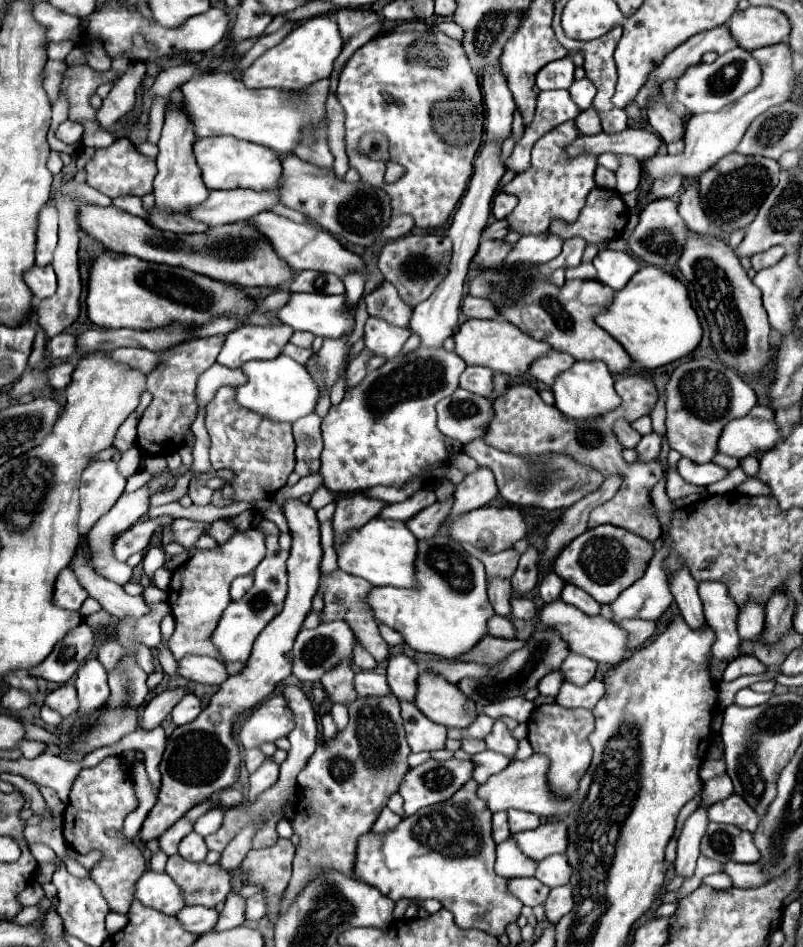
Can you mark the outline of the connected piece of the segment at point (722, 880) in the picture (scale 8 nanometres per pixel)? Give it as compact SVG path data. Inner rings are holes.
M717 872L717 874L709 874L703 878L705 886L711 886L711 888L717 888L717 890L727 890L731 886L731 882L727 882L727 874L723 872Z

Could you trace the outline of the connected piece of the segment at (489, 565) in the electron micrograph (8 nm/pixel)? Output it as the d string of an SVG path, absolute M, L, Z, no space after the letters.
M463 544L463 548L479 558L485 566L485 572L487 572L487 578L493 578L493 576L501 576L501 578L511 578L513 572L517 570L517 562L519 562L519 554L515 550L505 550L505 552L497 552L497 554L487 554L471 544Z

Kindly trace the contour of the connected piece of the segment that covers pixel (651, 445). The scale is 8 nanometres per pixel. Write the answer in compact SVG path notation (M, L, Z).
M655 432L643 436L635 446L635 452L639 454L639 462L653 462L659 456L659 450L661 450L661 436Z

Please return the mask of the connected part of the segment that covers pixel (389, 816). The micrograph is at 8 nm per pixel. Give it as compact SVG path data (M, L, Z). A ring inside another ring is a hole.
M383 808L383 812L379 814L377 822L373 824L373 832L387 832L387 830L395 828L399 822L401 822L401 816L399 814L391 812L389 808Z

